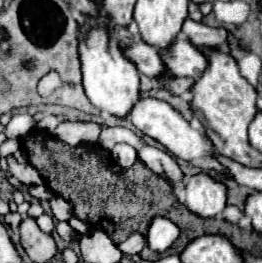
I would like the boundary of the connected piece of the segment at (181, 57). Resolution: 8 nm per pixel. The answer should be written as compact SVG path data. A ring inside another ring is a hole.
M179 35L167 49L159 51L163 61L163 73L155 77L159 87L167 87L175 77L197 79L207 69L207 57L189 43L185 35Z

